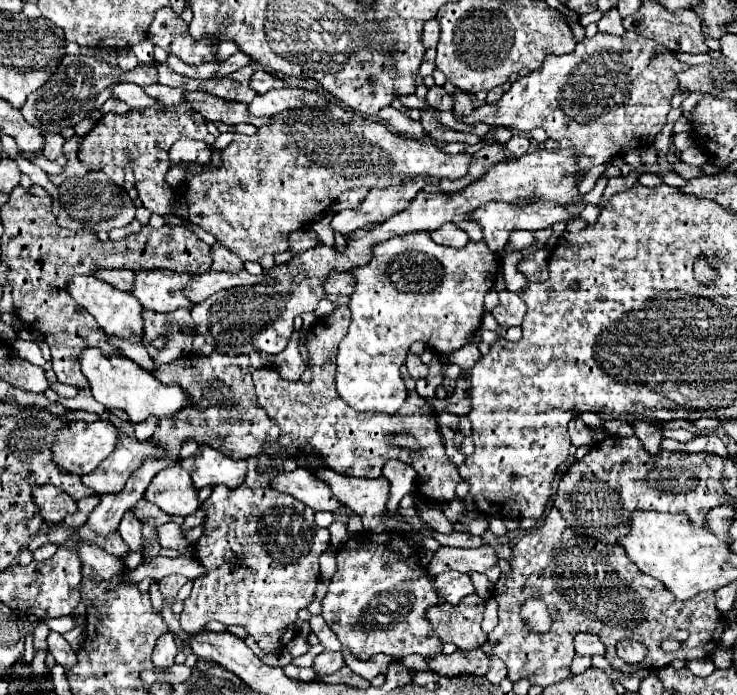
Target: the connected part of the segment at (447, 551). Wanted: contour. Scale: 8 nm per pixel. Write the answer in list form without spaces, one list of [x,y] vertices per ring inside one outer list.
[[[491,545],[471,549],[441,546],[429,564],[427,571],[432,577],[451,570],[459,573],[485,573],[487,569],[499,565],[499,557]]]

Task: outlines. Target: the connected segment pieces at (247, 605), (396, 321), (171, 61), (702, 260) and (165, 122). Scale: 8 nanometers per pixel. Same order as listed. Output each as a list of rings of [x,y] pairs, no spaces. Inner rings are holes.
[[[261,453],[249,457],[247,463],[247,475],[253,475],[253,487],[215,487],[211,497],[201,503],[201,509],[205,511],[203,535],[193,549],[195,559],[205,567],[205,575],[193,581],[193,591],[183,603],[181,627],[187,635],[197,635],[199,631],[203,631],[205,623],[211,620],[226,626],[241,625],[255,637],[263,653],[277,653],[285,649],[297,633],[297,611],[309,605],[315,597],[315,585],[319,581],[319,557],[325,549],[329,549],[329,531],[315,523],[315,511],[311,511],[311,507],[299,503],[291,495],[283,495],[281,491],[271,491],[271,487],[267,487],[267,483],[271,483],[271,479],[279,475],[277,461],[273,457]],[[235,555],[241,557],[243,565],[235,565],[235,573],[229,575],[229,563],[235,563]]]
[[[425,231],[415,235],[397,235],[395,239],[379,243],[371,251],[371,263],[367,267],[355,267],[355,291],[351,293],[349,309],[353,313],[349,333],[339,343],[337,353],[337,393],[355,411],[375,411],[395,415],[405,403],[407,390],[399,377],[399,367],[407,359],[407,351],[415,341],[435,351],[439,357],[449,359],[457,349],[469,343],[469,335],[481,329],[481,317],[485,313],[483,297],[493,289],[497,273],[501,269],[499,257],[487,247],[485,241],[469,241],[463,249],[437,245]]]
[[[169,54],[166,63],[172,71],[173,67],[175,67],[174,72],[178,74],[182,74],[191,78],[206,80],[213,77],[213,75],[219,70],[223,62],[208,62],[199,66],[190,66],[186,63],[183,63],[183,61],[181,61],[181,59],[179,59],[175,55]]]
[[[699,255],[699,259],[695,259],[693,273],[695,273],[695,279],[699,283],[705,283],[705,285],[707,283],[713,283],[719,277],[719,273],[711,267],[711,263],[709,263],[709,259],[705,255]]]
[[[189,103],[161,109],[131,109],[123,115],[105,113],[79,145],[79,159],[87,171],[99,171],[101,165],[123,167],[123,161],[133,161],[135,175],[167,175],[171,169],[169,149],[177,139],[200,140],[213,145],[215,137],[206,127],[204,117]]]

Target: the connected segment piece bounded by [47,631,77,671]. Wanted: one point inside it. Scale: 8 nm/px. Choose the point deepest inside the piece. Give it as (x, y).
(58, 647)

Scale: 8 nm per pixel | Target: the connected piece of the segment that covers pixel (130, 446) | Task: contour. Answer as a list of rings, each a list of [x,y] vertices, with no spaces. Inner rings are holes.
[[[121,435],[121,447],[127,447],[127,455],[111,455],[91,475],[83,475],[81,481],[85,487],[91,487],[99,495],[117,493],[125,487],[125,481],[133,469],[139,467],[143,457],[153,457],[155,449],[149,441],[139,443],[135,437]]]

